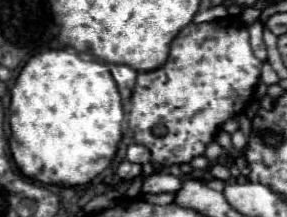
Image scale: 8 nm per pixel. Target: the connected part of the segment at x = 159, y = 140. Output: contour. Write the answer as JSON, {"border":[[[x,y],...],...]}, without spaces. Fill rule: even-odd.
{"border":[[[239,17],[187,25],[173,39],[165,65],[137,75],[129,111],[133,141],[149,147],[153,163],[165,167],[189,163],[193,157],[203,155],[205,145],[227,119],[245,111],[259,75],[261,61],[253,55],[249,31]],[[157,123],[163,123],[169,129],[165,137],[153,135],[151,129]]]}

